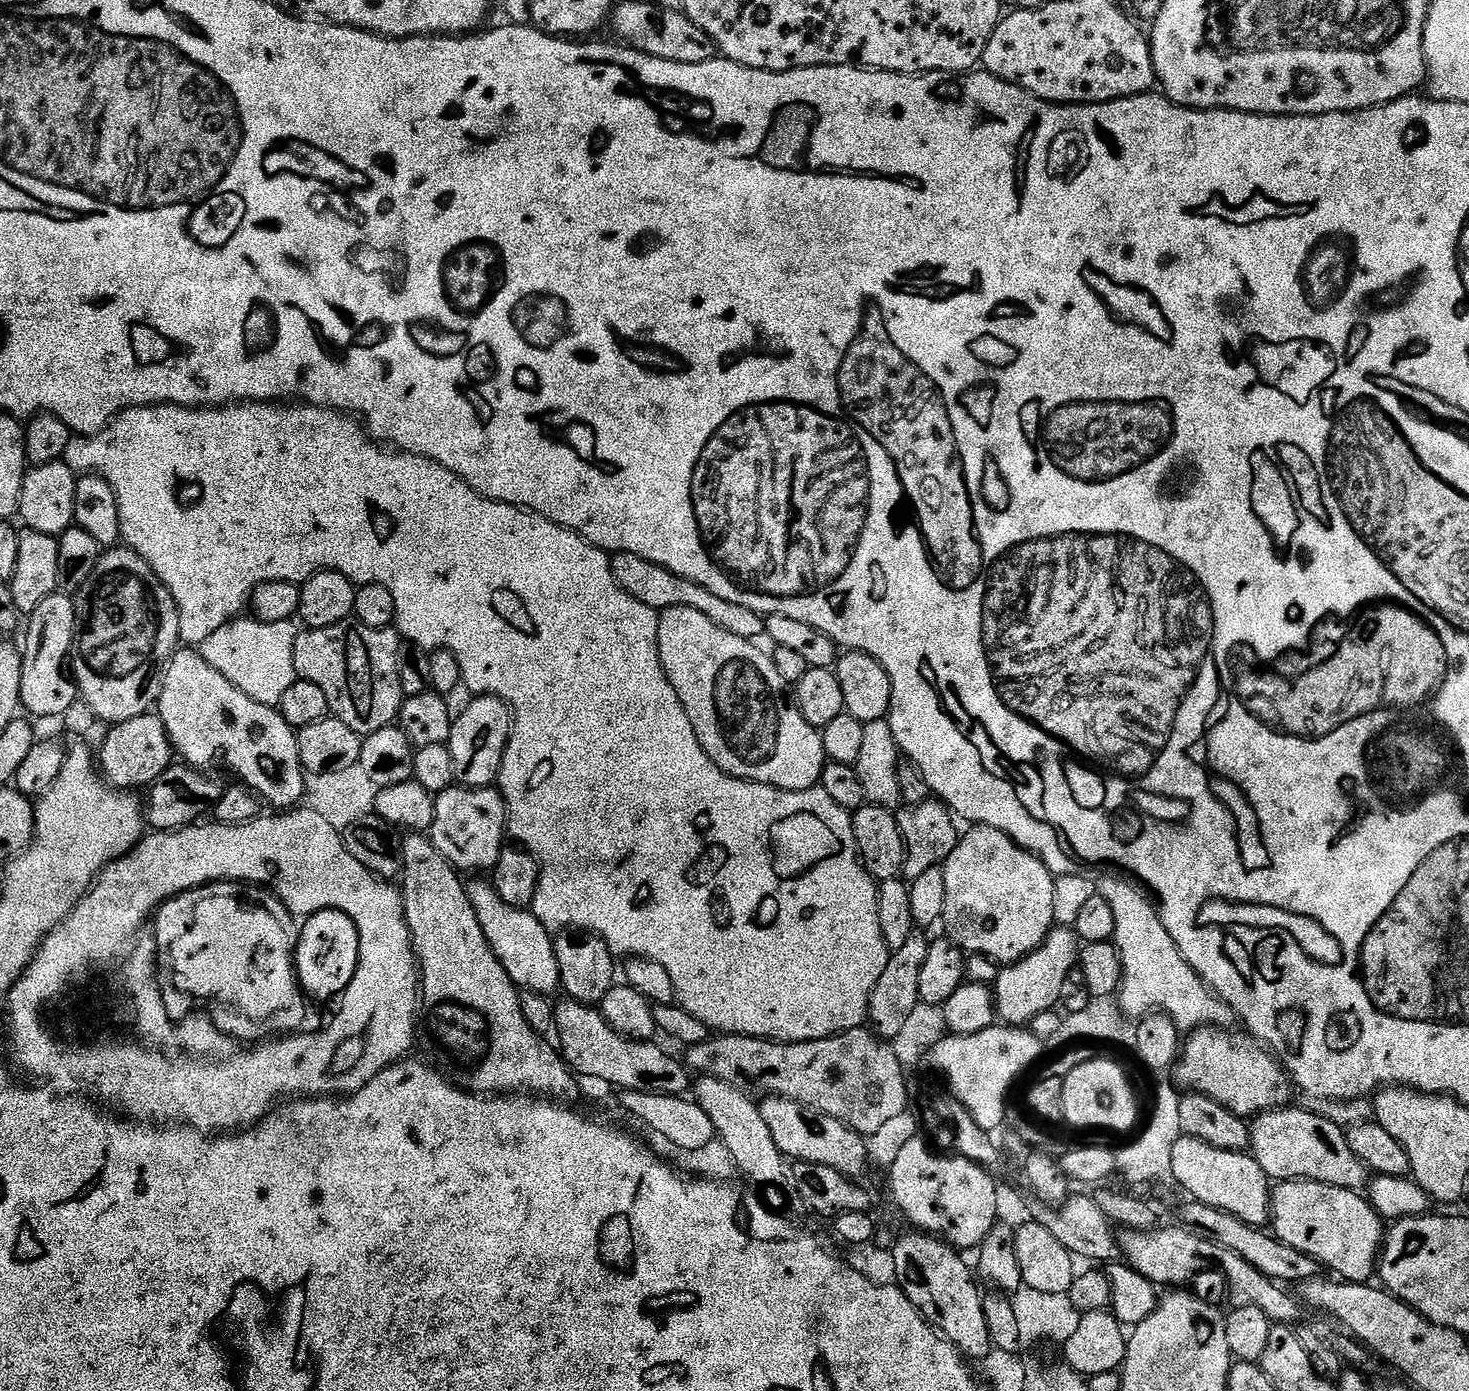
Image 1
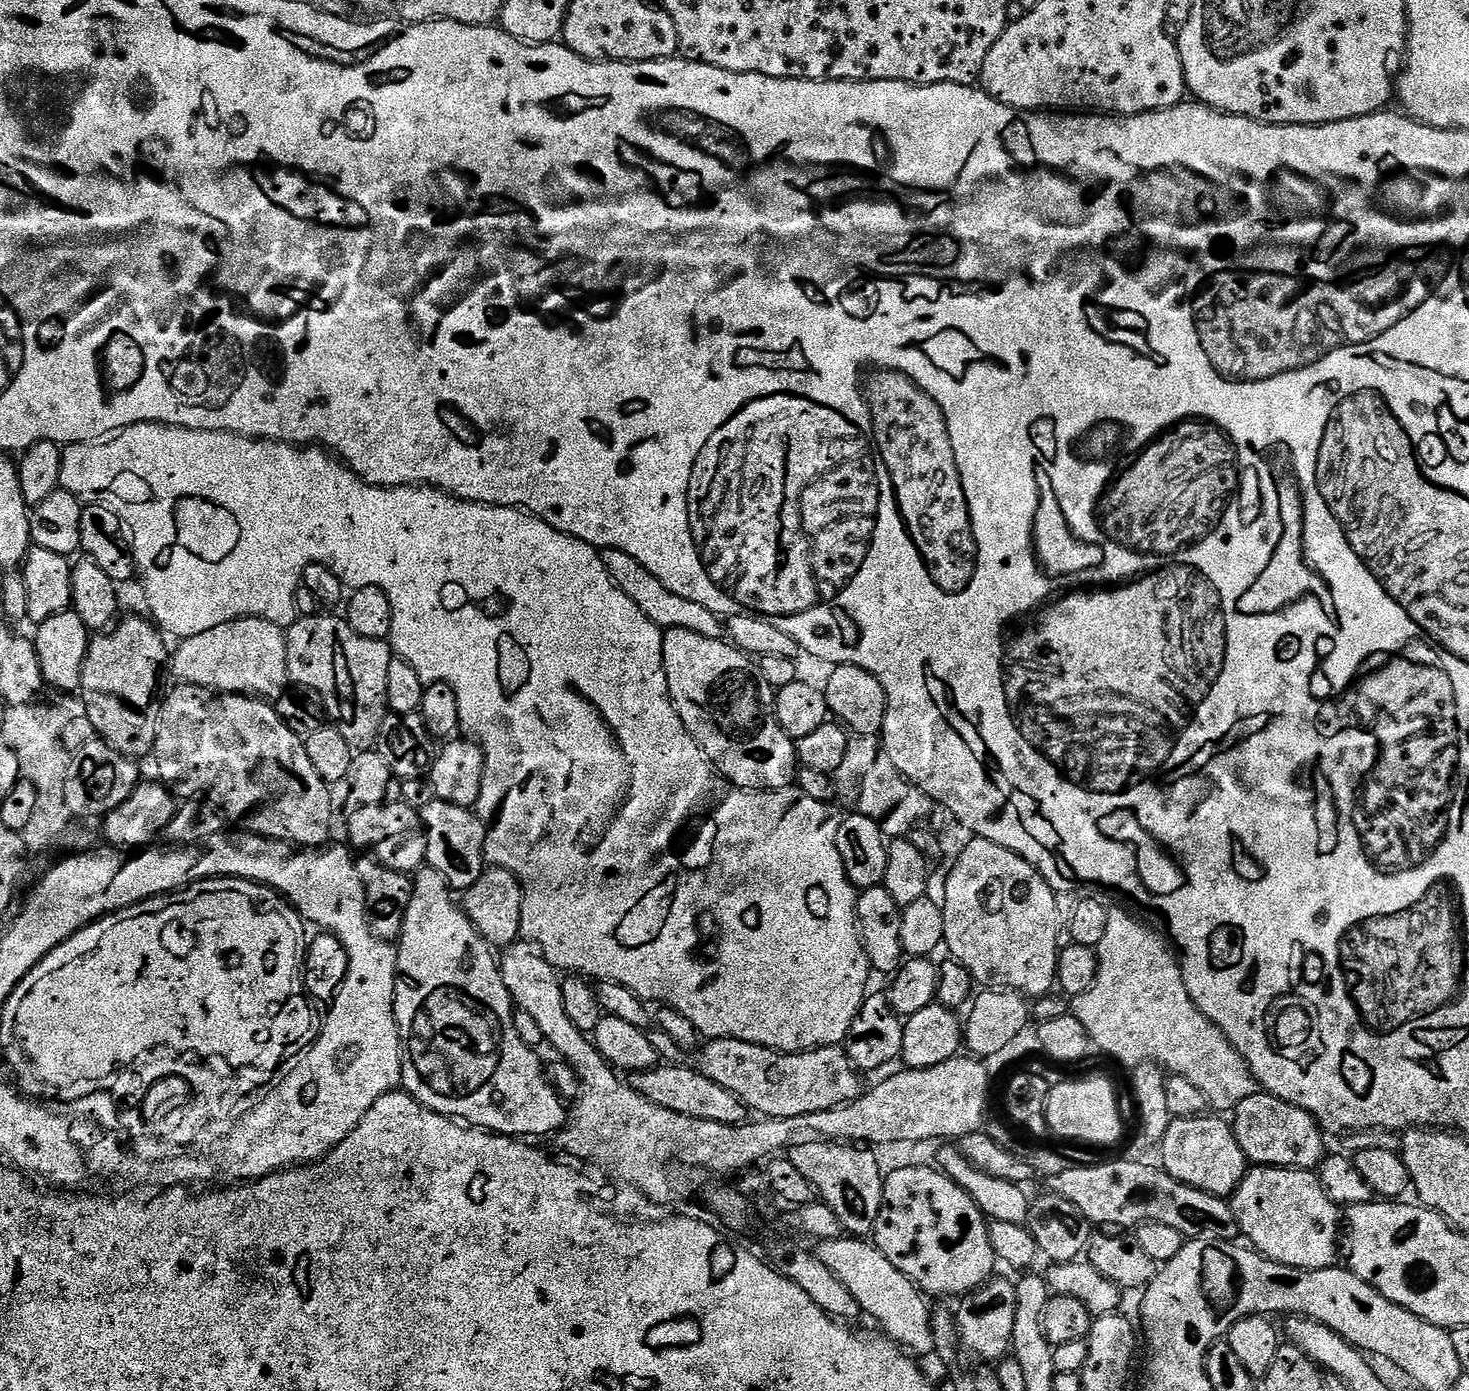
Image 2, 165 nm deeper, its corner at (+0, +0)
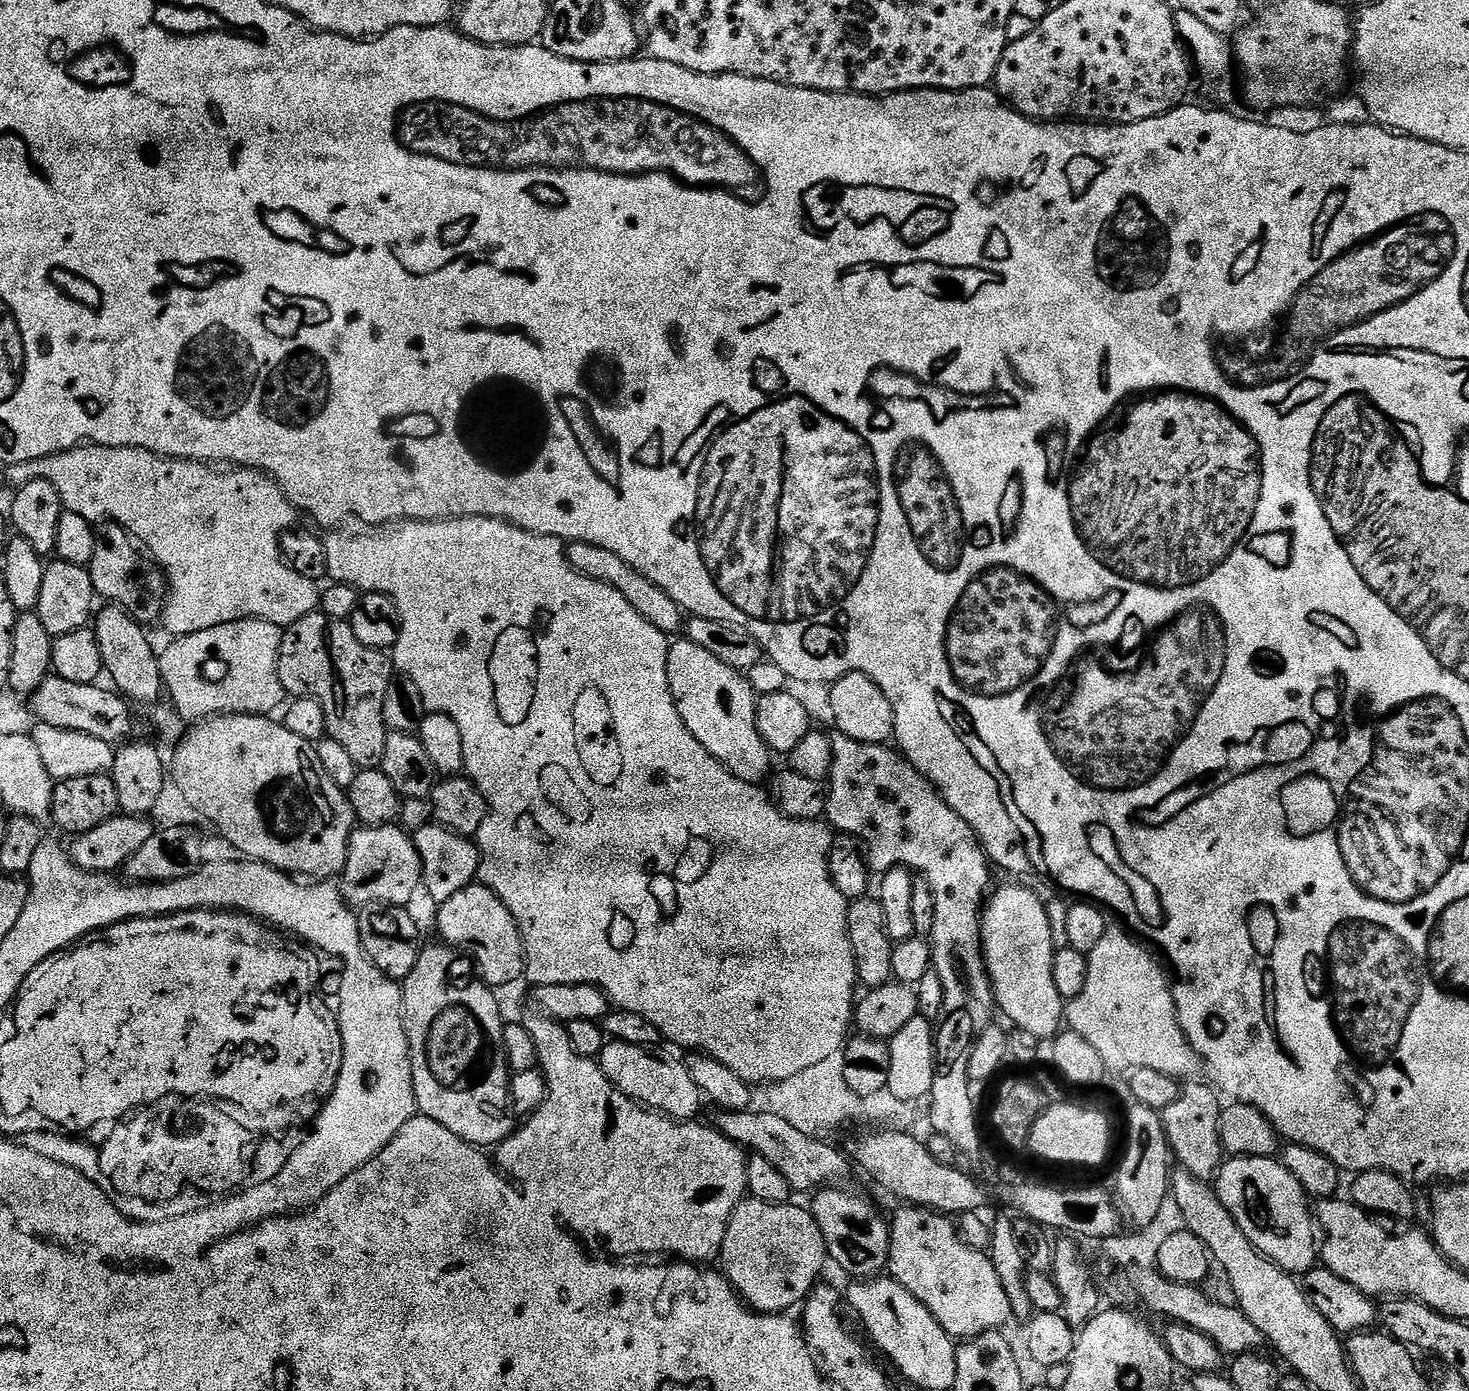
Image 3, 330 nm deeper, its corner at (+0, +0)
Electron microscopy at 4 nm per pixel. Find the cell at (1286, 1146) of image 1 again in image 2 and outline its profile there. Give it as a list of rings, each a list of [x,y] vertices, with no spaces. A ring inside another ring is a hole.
[[[1263,1090],[1256,1091],[1250,1098],[1246,1098],[1246,1102],[1237,1106],[1231,1125],[1238,1138],[1238,1146],[1242,1146],[1246,1158],[1256,1166],[1316,1170],[1319,1169],[1320,1161],[1326,1155],[1326,1149],[1324,1149],[1326,1136],[1320,1125],[1316,1123],[1316,1117],[1290,1102],[1282,1102],[1277,1096],[1269,1096]]]

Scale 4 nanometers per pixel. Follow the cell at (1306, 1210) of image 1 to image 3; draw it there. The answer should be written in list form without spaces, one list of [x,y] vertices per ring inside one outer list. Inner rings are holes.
[[[1234,1156],[1221,1163],[1219,1172],[1214,1177],[1216,1196],[1226,1206],[1226,1210],[1236,1219],[1242,1234],[1250,1238],[1252,1246],[1267,1260],[1273,1260],[1283,1272],[1303,1274],[1318,1264],[1318,1224],[1314,1219],[1313,1209],[1308,1208],[1310,1197],[1304,1187],[1286,1170],[1279,1159],[1270,1156]]]

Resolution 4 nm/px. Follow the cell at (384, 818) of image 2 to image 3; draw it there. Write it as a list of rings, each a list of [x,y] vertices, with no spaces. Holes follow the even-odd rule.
[[[374,824],[355,829],[348,843],[348,857],[342,873],[342,891],[345,900],[352,906],[408,906],[412,895],[422,888],[424,871],[420,865],[420,855],[416,841],[403,827],[396,824]]]

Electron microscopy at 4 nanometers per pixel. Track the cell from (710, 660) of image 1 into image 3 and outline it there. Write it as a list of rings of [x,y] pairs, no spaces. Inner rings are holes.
[[[680,638],[677,644],[675,641],[668,649],[668,681],[672,697],[678,706],[678,714],[682,714],[682,722],[686,722],[690,734],[694,734],[694,738],[698,738],[698,742],[706,746],[708,753],[719,764],[726,766],[738,778],[751,784],[760,784],[763,776],[767,777],[773,771],[773,753],[766,746],[762,734],[758,734],[756,721],[758,697],[745,673],[739,672],[737,668],[726,666],[726,662],[722,662],[722,658],[714,658],[710,650],[702,650],[702,646],[694,646],[694,642],[690,642],[687,638]]]

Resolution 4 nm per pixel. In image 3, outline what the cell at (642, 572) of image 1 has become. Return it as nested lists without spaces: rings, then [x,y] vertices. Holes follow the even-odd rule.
[[[572,542],[567,545],[566,551],[574,570],[578,570],[586,578],[594,578],[598,582],[614,586],[614,590],[618,590],[618,594],[622,594],[622,598],[626,598],[626,602],[630,602],[630,606],[634,606],[634,610],[638,610],[638,614],[642,614],[642,618],[646,618],[650,626],[658,626],[658,630],[665,634],[673,634],[672,632],[679,628],[681,631],[685,627],[686,613],[678,606],[678,602],[674,602],[674,598],[670,598],[670,594],[666,594],[662,586],[650,582],[650,578],[622,562],[622,558],[614,554],[614,550],[602,550],[602,546]]]

